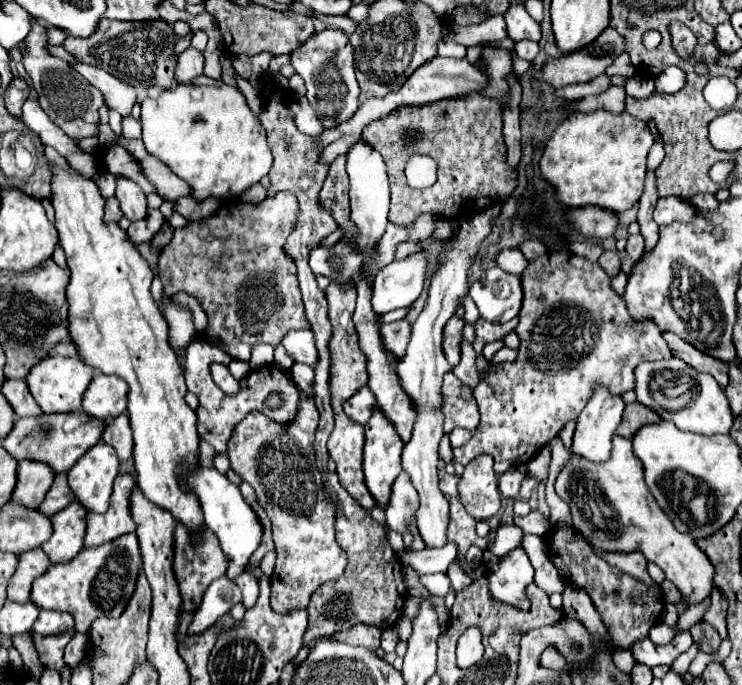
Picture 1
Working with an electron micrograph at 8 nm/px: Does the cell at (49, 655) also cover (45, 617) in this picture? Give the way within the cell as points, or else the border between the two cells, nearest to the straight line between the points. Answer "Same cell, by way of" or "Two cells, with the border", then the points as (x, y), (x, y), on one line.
Two cells, with the border (32, 633), (35, 633), (35, 635), (42, 636), (55, 636), (56, 634), (63, 634), (64, 632), (75, 629)

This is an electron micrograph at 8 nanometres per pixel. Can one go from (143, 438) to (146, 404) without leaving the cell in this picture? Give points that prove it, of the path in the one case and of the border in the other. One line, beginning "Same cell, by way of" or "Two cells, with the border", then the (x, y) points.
Same cell, by way of (143, 421)

